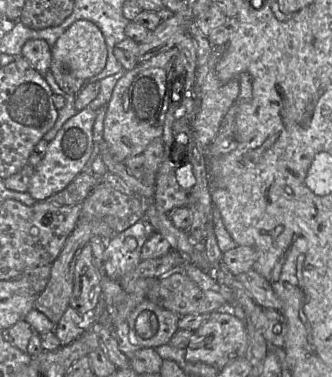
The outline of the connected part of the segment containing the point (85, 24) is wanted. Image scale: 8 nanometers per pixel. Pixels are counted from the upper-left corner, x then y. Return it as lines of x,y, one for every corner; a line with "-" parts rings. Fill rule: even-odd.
78,20
52,46
51,56
74,76
87,80
104,69
108,52
101,30
89,20

